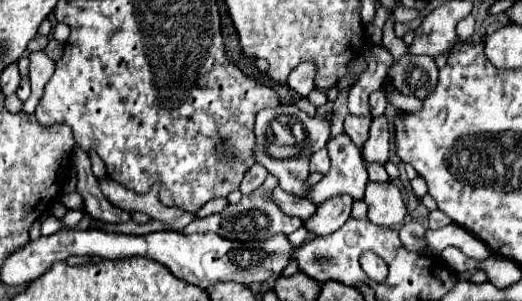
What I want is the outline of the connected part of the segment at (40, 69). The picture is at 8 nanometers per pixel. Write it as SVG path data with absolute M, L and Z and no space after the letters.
M33 52L29 54L29 78L31 78L31 95L24 102L23 112L33 114L43 96L45 84L55 72L55 62L45 56L45 52Z

